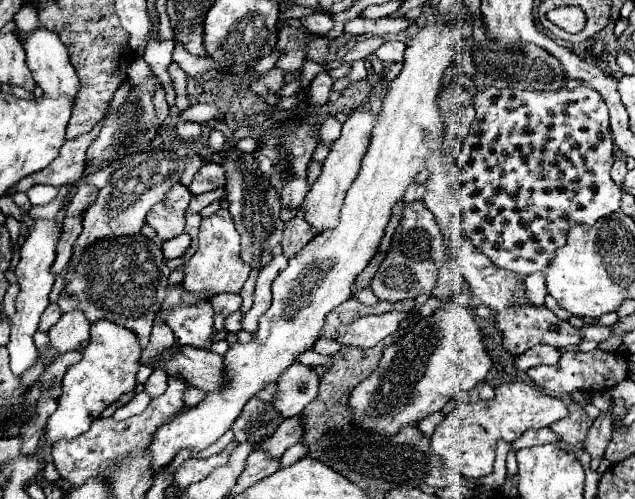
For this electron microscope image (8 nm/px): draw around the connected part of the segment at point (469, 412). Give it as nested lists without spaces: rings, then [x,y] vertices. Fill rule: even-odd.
[[[510,382],[496,388],[496,396],[492,400],[480,402],[460,402],[434,430],[430,438],[432,450],[450,466],[452,470],[464,474],[466,478],[482,478],[492,472],[494,466],[494,448],[496,442],[502,438],[512,442],[520,438],[526,430],[538,430],[554,424],[568,416],[566,406],[548,394],[524,384],[524,382]]]

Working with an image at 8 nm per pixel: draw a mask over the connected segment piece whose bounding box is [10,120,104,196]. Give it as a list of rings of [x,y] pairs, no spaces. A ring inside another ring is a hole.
[[[104,120],[100,124],[96,124],[96,128],[92,128],[92,132],[76,136],[74,140],[66,140],[64,146],[60,148],[60,154],[56,156],[56,160],[48,168],[44,168],[40,172],[34,172],[32,176],[26,176],[24,180],[20,180],[10,190],[10,196],[16,194],[16,192],[26,192],[34,184],[50,184],[50,186],[56,186],[56,188],[66,186],[66,184],[74,184],[84,172],[86,148],[98,136],[102,124],[104,124]]]

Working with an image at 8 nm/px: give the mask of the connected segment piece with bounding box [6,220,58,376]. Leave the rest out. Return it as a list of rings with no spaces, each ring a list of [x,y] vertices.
[[[36,220],[30,236],[26,238],[26,242],[20,248],[20,262],[16,266],[16,278],[20,284],[20,292],[16,296],[16,314],[10,318],[12,332],[10,332],[10,342],[6,346],[10,352],[10,368],[16,376],[22,376],[38,360],[38,350],[34,346],[34,334],[38,332],[42,312],[50,304],[48,294],[54,284],[50,266],[52,266],[52,260],[56,258],[56,244],[58,244],[56,222],[54,220]]]

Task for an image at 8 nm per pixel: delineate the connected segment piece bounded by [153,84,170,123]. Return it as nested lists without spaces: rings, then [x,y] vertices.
[[[160,84],[160,88],[156,90],[156,93],[153,99],[155,110],[156,110],[156,117],[158,118],[160,123],[163,123],[164,120],[169,115],[170,107],[167,104],[165,94],[166,92],[164,92],[164,88],[162,88],[162,84]]]

